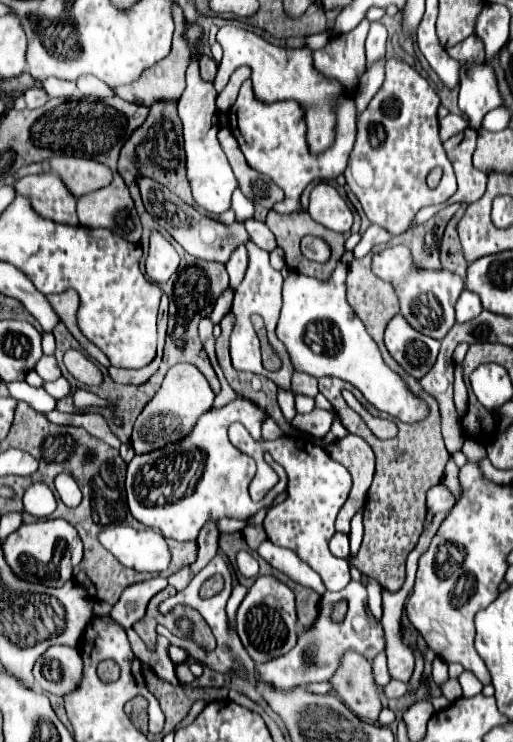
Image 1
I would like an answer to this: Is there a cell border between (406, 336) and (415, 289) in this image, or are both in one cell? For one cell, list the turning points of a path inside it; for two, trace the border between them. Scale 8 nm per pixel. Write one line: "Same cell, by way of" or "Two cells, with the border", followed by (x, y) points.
Two cells, with the border (399, 314), (402, 314), (402, 317), (416, 331), (441, 341)

